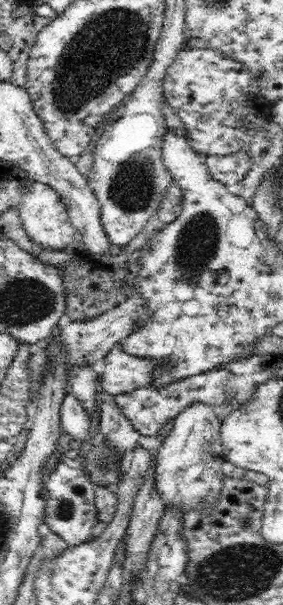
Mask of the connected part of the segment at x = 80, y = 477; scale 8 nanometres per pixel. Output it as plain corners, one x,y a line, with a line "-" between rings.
58,464
50,470
50,476
46,479
45,489
48,491
48,504
46,504
45,522
52,532
65,540
69,546
90,541
90,533
98,521
98,509
96,509
95,490
96,484
90,481
86,472
77,468
70,468
66,464

